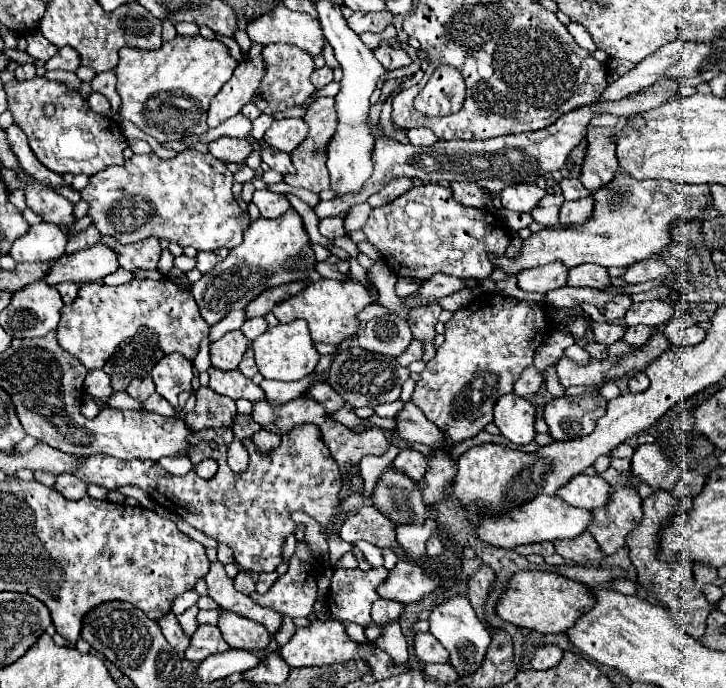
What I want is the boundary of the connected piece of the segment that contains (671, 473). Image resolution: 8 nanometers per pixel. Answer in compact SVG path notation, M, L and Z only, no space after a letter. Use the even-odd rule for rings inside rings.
M654 443L638 445L632 457L632 473L636 473L652 489L672 491L680 477L680 467L662 453L660 445Z

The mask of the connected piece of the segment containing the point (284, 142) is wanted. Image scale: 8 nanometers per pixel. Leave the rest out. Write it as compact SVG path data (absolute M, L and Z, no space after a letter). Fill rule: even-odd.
M280 119L264 133L264 141L284 153L292 153L306 139L306 125L302 119Z

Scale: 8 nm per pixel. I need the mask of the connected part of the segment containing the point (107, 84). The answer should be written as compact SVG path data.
M104 71L104 73L98 73L92 83L90 83L92 91L98 91L102 93L104 97L108 97L110 105L112 105L112 113L114 113L114 119L116 119L116 113L120 111L120 95L116 93L116 75L114 71Z

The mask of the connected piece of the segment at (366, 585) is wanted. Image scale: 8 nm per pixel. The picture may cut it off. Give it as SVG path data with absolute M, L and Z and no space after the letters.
M372 567L370 571L336 569L326 597L328 611L340 621L352 621L362 627L370 625L370 607L378 599L376 585L386 575L386 567Z

